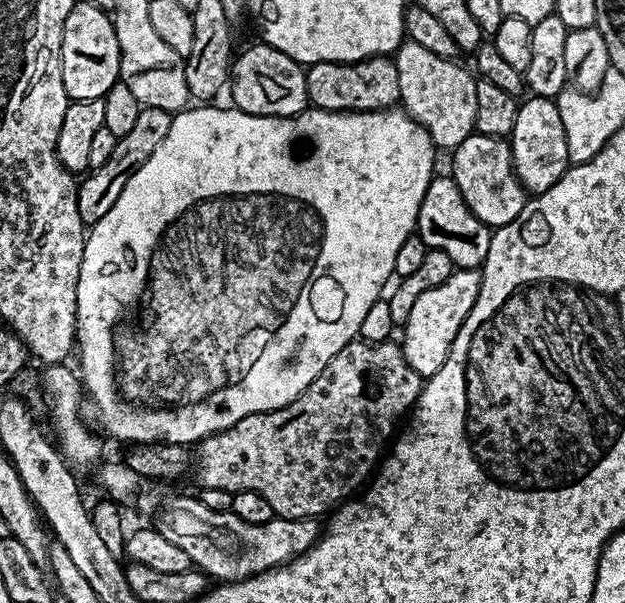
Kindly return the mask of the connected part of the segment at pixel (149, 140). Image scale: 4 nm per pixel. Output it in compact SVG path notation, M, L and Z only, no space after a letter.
M142 107L140 116L136 116L136 125L128 131L128 136L118 139L116 148L112 148L112 156L108 156L108 160L104 160L104 164L100 164L100 168L90 170L79 181L78 207L83 223L98 222L100 216L105 216L108 208L112 208L112 204L116 204L116 200L120 196L120 192L124 192L124 184L128 184L132 172L136 172L136 168L140 168L140 164L144 164L144 160L148 160L148 156L152 156L152 152L156 152L157 146L164 141L164 136L168 136L168 128L172 128L173 119L174 114L164 108Z

